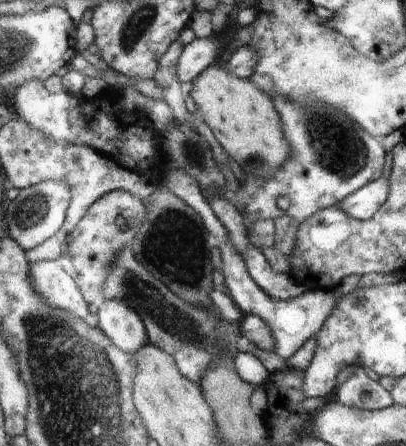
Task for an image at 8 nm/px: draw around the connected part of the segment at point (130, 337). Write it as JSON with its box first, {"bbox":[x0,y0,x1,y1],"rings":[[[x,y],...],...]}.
{"bbox":[98,300,148,353],"rings":[[[107,300],[98,306],[99,327],[111,343],[127,353],[135,353],[148,344],[148,335],[141,318],[126,302]]]}

